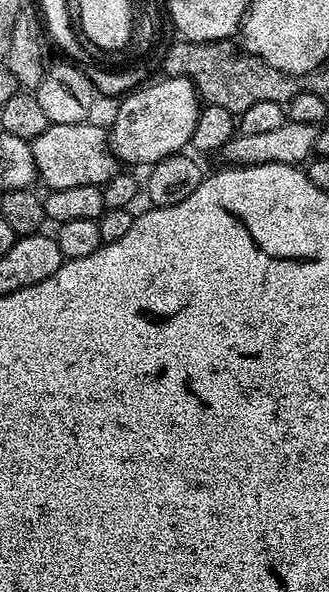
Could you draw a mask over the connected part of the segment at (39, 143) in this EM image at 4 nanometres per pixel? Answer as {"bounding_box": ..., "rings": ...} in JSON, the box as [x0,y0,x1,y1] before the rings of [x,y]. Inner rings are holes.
{"bounding_box":[30,120,119,191],"rings":[[[87,120],[81,123],[50,123],[30,143],[36,173],[48,189],[55,191],[74,186],[102,186],[119,171],[119,162],[111,152],[108,129],[104,125],[101,127],[91,123]]]}

